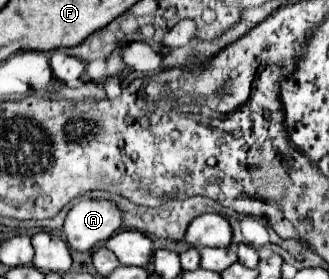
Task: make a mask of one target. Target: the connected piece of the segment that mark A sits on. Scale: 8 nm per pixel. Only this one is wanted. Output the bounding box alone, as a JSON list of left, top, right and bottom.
[64,200,120,252]

